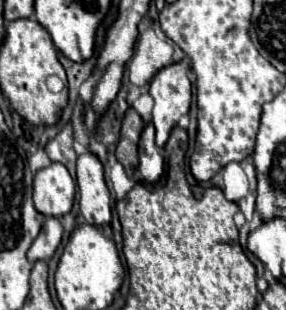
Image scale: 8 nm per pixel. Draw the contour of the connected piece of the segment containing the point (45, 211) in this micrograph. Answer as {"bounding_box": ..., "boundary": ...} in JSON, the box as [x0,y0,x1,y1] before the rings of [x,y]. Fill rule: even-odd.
{"bounding_box":[34,163,76,217],"boundary":[[[62,163],[40,169],[34,177],[34,207],[46,217],[64,217],[74,205],[76,185]]]}

